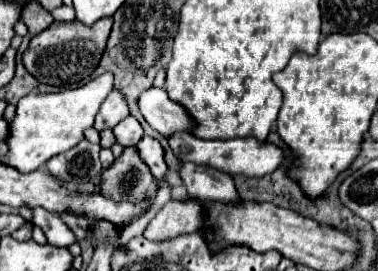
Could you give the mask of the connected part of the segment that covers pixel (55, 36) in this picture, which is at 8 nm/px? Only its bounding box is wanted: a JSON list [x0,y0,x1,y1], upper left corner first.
[22,17,112,87]

